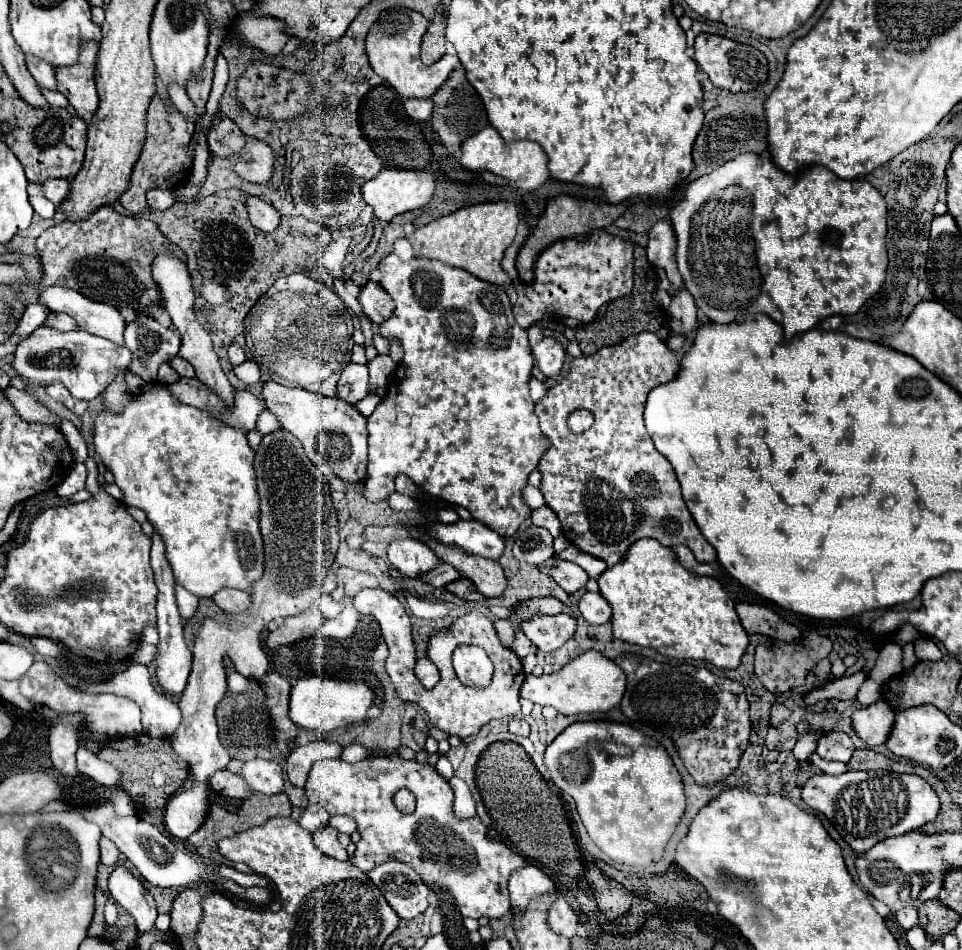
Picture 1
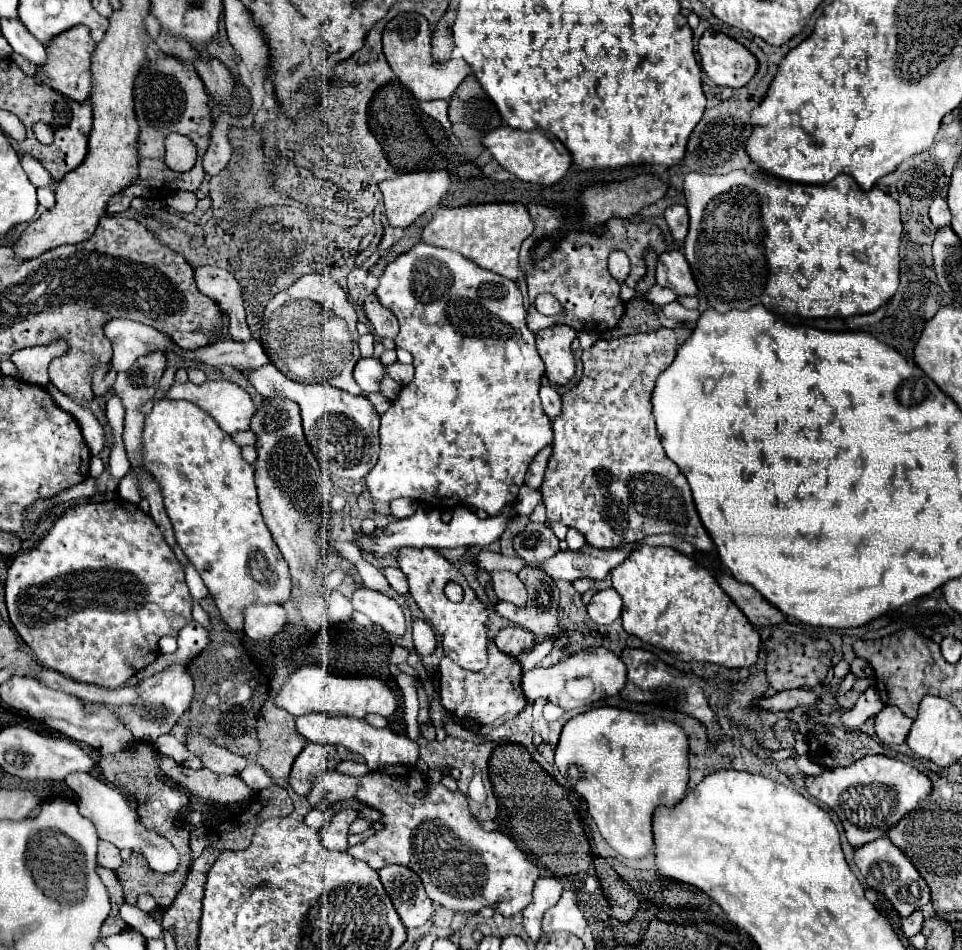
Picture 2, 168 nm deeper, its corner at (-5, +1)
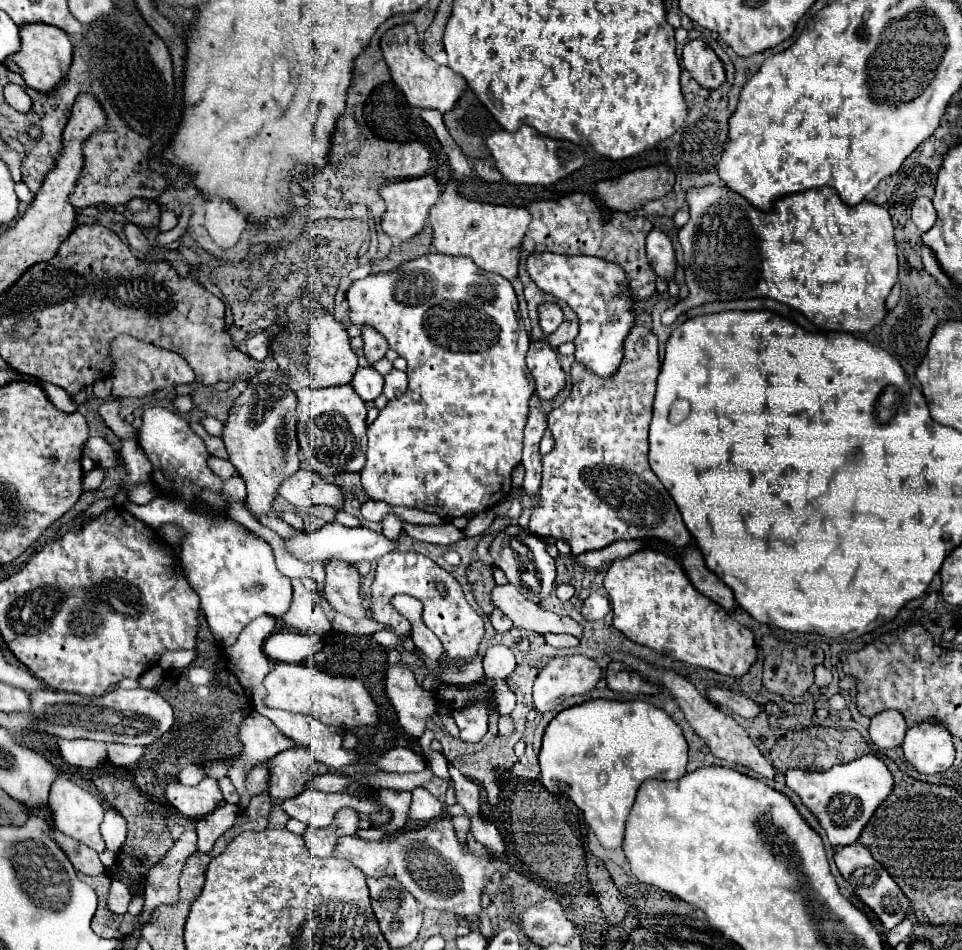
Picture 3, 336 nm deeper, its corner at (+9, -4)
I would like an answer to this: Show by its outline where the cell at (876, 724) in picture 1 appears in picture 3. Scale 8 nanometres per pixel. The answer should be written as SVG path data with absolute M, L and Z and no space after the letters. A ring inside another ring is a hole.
M884 710L872 718L870 738L878 748L896 748L902 744L908 726L900 712Z

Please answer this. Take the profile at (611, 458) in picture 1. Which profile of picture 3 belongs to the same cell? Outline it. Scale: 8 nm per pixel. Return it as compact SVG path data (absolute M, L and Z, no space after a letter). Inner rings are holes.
M636 326L624 344L624 360L616 376L600 378L588 368L574 362L572 366L572 392L560 408L548 414L548 428L554 436L554 448L542 458L542 482L534 496L522 490L522 506L534 508L528 530L540 538L566 540L574 554L606 548L616 540L648 540L660 538L678 548L692 542L690 532L666 492L648 464L648 426L652 420L652 402L656 394L656 378L660 372L658 340L646 326Z

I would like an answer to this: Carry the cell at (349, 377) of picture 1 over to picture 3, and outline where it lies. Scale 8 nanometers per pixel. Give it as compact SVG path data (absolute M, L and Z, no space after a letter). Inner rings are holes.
M366 366L366 368L358 368L358 372L352 378L352 386L364 402L372 402L382 394L384 378L372 366Z

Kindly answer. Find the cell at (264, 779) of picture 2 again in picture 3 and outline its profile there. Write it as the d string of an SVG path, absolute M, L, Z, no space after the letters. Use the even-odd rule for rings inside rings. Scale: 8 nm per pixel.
M220 778L220 780L218 780L218 786L220 786L222 796L224 796L226 802L230 802L230 804L238 804L238 792L236 792L234 784L232 784L228 778Z

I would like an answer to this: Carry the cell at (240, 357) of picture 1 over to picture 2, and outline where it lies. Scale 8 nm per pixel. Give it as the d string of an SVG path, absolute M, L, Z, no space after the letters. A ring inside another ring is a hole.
M200 267L194 269L196 285L202 291L202 295L210 297L214 303L218 303L220 311L224 311L230 319L230 339L238 343L246 343L252 339L250 329L246 325L244 317L244 305L242 305L242 291L238 287L238 281L234 275L220 267Z

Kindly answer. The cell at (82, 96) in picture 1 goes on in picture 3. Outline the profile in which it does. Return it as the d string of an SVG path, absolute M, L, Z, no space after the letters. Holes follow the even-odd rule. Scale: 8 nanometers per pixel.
M28 24L28 28L20 28L20 40L22 48L16 52L16 56L10 56L12 62L4 62L12 72L22 74L26 86L40 90L40 92L50 92L58 86L58 82L66 76L68 66L72 62L72 42L68 34L60 28L52 28L48 24Z

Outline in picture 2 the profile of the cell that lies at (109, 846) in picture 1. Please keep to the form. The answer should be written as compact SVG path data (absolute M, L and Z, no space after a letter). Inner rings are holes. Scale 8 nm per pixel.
M100 841L100 847L98 847L98 865L108 867L108 869L118 869L120 863L122 863L120 849L114 847L112 843Z

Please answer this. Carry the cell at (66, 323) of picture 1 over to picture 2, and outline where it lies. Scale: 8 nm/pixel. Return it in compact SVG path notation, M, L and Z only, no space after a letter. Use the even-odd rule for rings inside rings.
M54 339L48 345L26 347L12 353L12 363L18 367L22 379L26 383L46 387L48 385L48 363L54 357L62 357L68 353L66 339Z

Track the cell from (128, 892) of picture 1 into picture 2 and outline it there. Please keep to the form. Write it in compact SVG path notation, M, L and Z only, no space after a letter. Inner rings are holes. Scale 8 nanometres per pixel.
M142 893L142 895L138 897L136 907L138 907L138 909L142 909L142 911L146 911L146 913L152 913L158 905L156 905L156 899L154 899L150 893Z

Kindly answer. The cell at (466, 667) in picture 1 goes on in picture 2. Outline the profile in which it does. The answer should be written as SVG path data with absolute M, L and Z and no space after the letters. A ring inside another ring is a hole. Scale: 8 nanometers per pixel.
M402 547L402 551L398 551L398 565L408 579L410 595L416 601L418 609L424 613L424 619L434 627L436 633L442 635L442 647L444 647L446 657L450 657L456 665L460 665L466 671L482 671L488 663L488 651L486 651L488 611L476 599L476 595L468 587L466 579L452 567L452 563L438 549ZM450 581L458 583L464 589L464 599L458 603L452 603L444 595L444 587Z

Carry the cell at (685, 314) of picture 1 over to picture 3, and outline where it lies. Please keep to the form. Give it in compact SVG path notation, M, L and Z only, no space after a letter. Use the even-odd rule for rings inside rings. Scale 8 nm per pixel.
M652 228L646 238L646 252L648 252L648 260L650 260L656 276L670 282L674 278L674 270L676 270L676 256L674 256L670 238L662 230Z

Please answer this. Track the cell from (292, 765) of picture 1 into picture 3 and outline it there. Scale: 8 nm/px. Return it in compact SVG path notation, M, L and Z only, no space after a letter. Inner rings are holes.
M296 746L268 760L268 772L268 794L276 800L286 800L304 792L308 782L314 776L328 772L328 768L320 764L306 748Z

